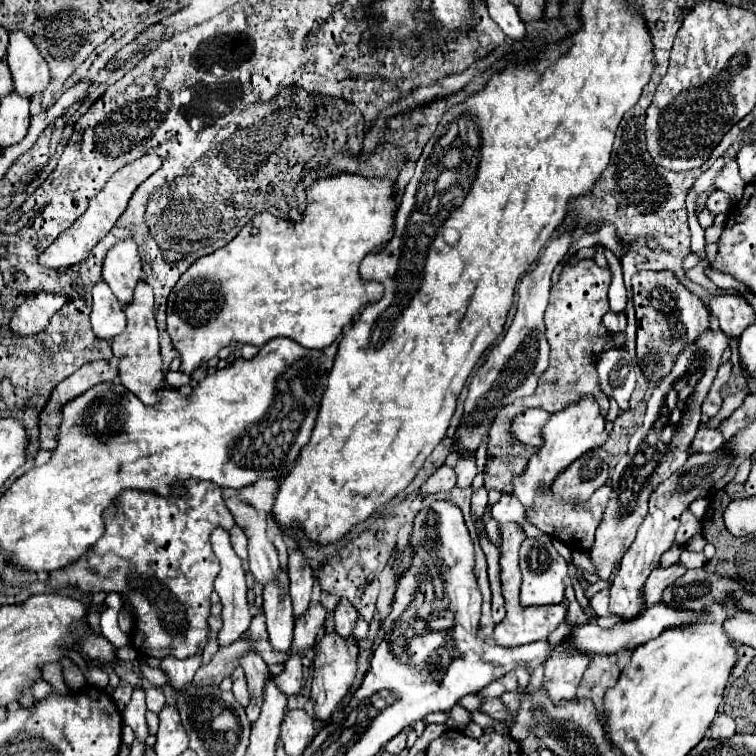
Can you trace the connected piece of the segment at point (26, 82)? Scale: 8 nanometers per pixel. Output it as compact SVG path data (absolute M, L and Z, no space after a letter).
M11 32L5 60L13 74L13 86L19 96L33 98L49 86L49 66L41 54L37 54L37 48L29 36Z

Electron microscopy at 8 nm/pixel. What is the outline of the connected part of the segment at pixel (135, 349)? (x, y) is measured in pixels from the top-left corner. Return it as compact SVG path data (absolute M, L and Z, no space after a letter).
M139 282L133 302L123 310L127 314L127 328L111 342L113 356L119 362L119 378L121 384L127 390L131 390L143 404L155 406L161 400L159 390L165 386L165 374L163 374L161 348L159 348L159 330L153 312L153 290L145 286L145 282Z

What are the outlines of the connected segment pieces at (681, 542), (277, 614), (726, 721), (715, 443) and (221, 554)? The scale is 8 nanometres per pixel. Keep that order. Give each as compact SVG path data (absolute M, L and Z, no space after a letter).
M685 510L681 514L681 526L677 530L677 536L675 536L673 546L685 546L691 540L691 536L697 534L697 532L701 532L701 522L695 520L695 516L689 510Z
M281 570L281 578L273 586L263 588L263 610L267 616L269 642L275 652L287 654L293 642L293 608L289 598L289 578Z
M719 714L711 724L711 736L713 738L729 738L735 734L735 720L727 714Z
M701 428L691 446L695 452L713 452L713 450L719 450L723 444L725 444L725 440L723 440L721 432Z
M215 528L211 532L211 546L213 546L213 552L217 556L217 560L221 562L221 572L217 574L215 578L215 592L219 594L219 600L221 600L221 606L223 606L223 628L219 630L217 634L217 642L219 642L219 648L225 648L229 644L233 644L235 640L239 640L239 636L249 628L251 620L253 620L253 614L249 610L249 602L247 602L247 586L245 586L245 572L243 572L243 562L241 558L235 554L231 542L229 542L229 532L227 530L221 530L221 528Z

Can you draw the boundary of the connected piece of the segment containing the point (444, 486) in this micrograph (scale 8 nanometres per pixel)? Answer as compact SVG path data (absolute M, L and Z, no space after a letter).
M443 464L433 476L429 476L429 480L421 486L421 496L431 496L431 494L437 494L439 490L451 490L455 486L455 470L453 466L449 464Z

